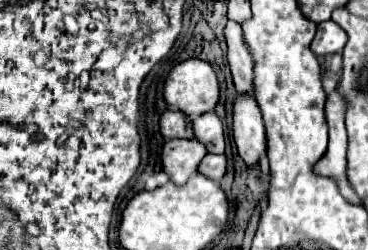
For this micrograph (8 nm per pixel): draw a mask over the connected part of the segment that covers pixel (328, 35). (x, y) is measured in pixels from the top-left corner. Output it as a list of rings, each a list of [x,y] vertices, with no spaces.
[[[327,20],[327,22],[321,22],[317,26],[317,34],[315,34],[315,40],[311,42],[311,50],[315,54],[335,54],[335,52],[341,52],[347,44],[347,34],[345,30],[335,24],[333,20]]]

